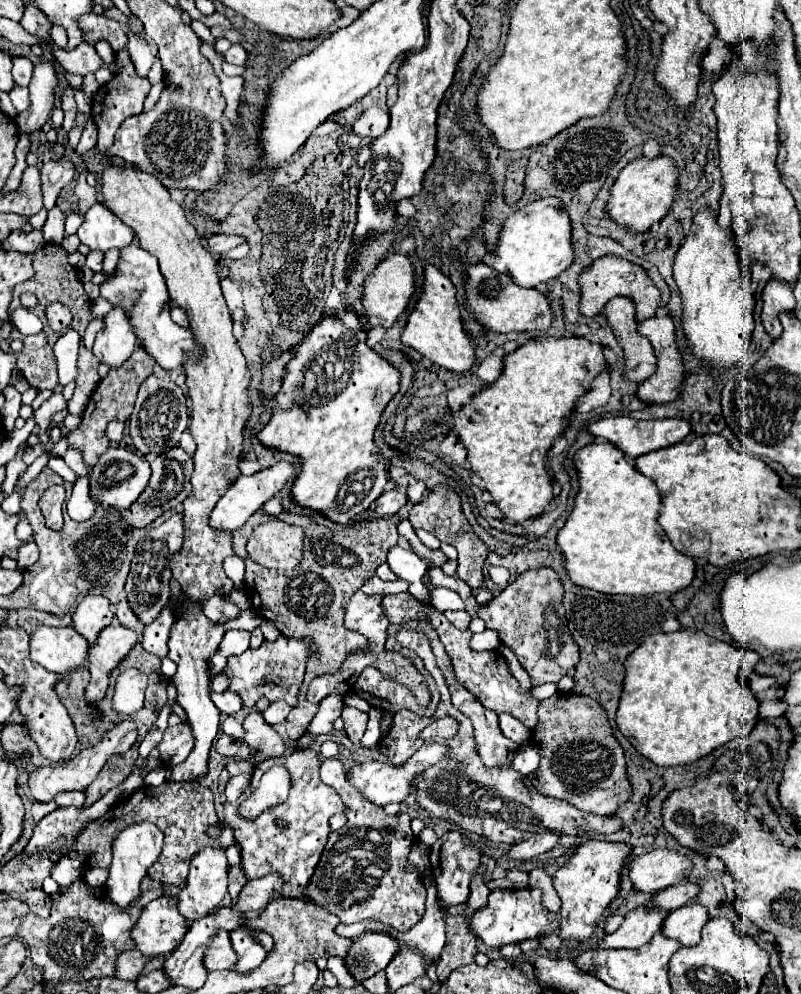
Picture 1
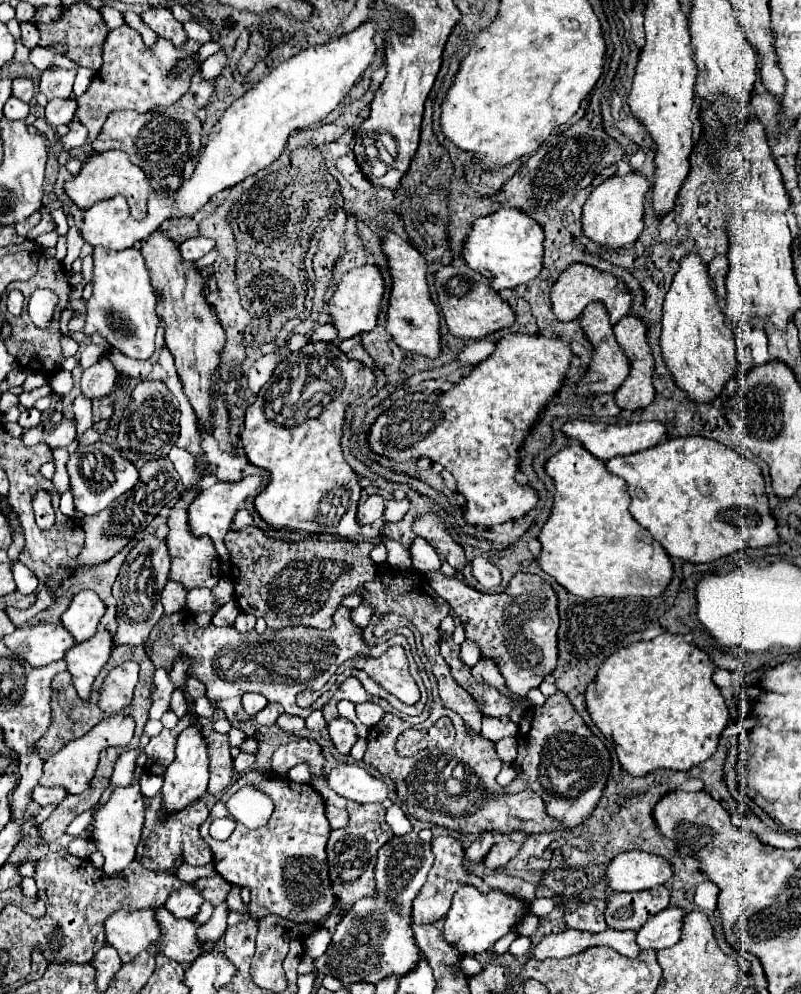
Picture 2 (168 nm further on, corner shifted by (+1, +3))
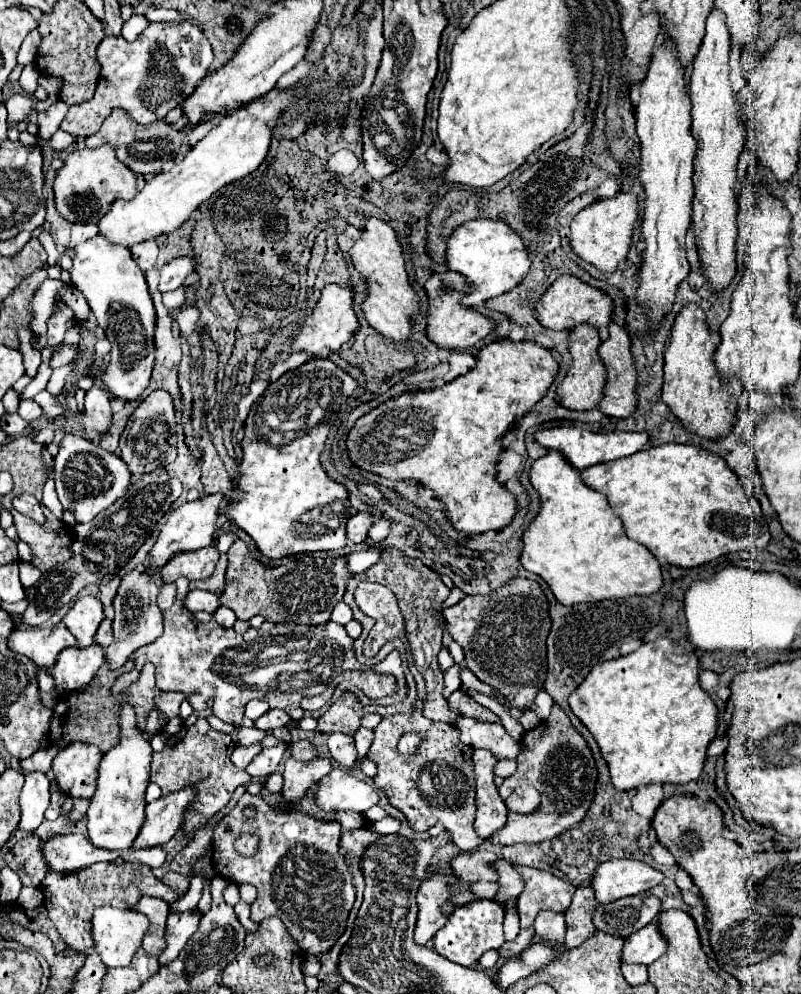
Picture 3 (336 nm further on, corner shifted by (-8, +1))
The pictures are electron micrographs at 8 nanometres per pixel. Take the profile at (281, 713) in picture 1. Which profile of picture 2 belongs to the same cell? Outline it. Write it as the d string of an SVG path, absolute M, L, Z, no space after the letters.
M274 702L274 704L268 704L264 710L260 710L260 712L254 716L254 720L256 720L256 724L260 724L260 726L272 726L282 712L284 712L284 708Z

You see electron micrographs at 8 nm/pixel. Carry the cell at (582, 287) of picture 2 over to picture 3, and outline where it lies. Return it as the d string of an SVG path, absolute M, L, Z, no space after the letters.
M559 276L553 286L541 296L541 300L535 304L537 308L537 320L551 330L571 330L573 326L581 324L581 322L589 322L593 326L597 326L601 340L607 340L609 334L609 324L613 318L613 298L595 288L585 284L583 280L575 278L575 276Z

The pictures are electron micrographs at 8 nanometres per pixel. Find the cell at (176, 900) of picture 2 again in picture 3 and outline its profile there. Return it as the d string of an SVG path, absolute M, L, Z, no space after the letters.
M189 910L189 912L173 912L167 918L167 948L159 956L159 964L167 964L179 956L187 940L195 934L199 928L199 910Z

